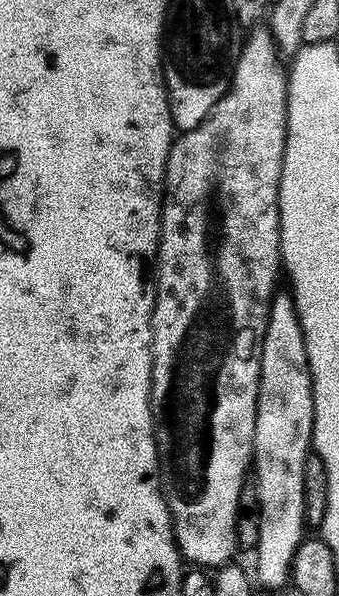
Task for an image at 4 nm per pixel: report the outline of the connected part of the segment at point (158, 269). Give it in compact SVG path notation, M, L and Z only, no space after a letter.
M253 29L253 30L250 30L250 31L249 31L249 32L248 32L248 34L246 34L246 35L249 35L249 36L247 36L247 37L246 37L246 39L245 39L245 36L244 36L244 39L243 39L243 42L242 42L242 43L241 43L241 44L240 44L240 47L239 47L239 54L238 54L238 55L237 55L237 56L236 56L236 59L235 59L235 62L234 62L234 64L233 64L233 78L232 78L232 79L230 79L230 81L229 81L229 87L228 87L228 89L226 89L226 90L225 90L225 95L224 95L224 97L223 97L223 98L222 98L222 99L220 99L220 100L219 100L219 101L218 101L218 103L216 103L216 105L214 105L214 107L213 107L213 112L211 112L211 113L210 113L210 115L208 115L208 117L206 117L206 118L205 118L205 120L204 120L204 121L202 121L202 122L201 122L201 123L200 123L200 125L199 125L199 126L197 126L197 128L196 128L196 129L195 129L195 130L194 130L194 131L186 131L186 132L184 132L184 133L181 133L181 134L178 134L178 135L177 135L177 136L176 136L176 138L174 138L174 141L173 141L173 147L172 147L172 149L170 149L170 150L169 150L169 160L168 160L168 161L167 161L167 165L166 165L166 166L165 166L165 190L164 190L164 192L163 192L163 206L162 206L162 209L161 209L161 241L160 241L160 243L158 243L158 244L157 244L157 258L156 258L156 260L155 260L155 298L154 298L154 301L153 301L153 386L152 386L152 388L151 388L151 394L150 394L150 396L149 396L149 405L150 405L150 407L152 407L152 409L153 409L153 435L154 435L154 437L155 437L155 438L157 438L157 461L158 461L158 464L159 464L159 466L160 466L160 469L161 469L161 486L162 486L162 488L163 488L163 490L164 490L164 492L165 492L165 503L166 503L166 505L168 505L168 507L169 507L169 513L170 513L170 515L172 515L172 517L173 517L173 536L175 536L175 537L176 537L176 539L177 539L177 547L178 547L178 549L180 549L180 550L181 550L181 558L182 558L182 560L185 560L185 561L188 561L188 562L189 562L189 559L190 559L190 561L191 561L191 562L193 562L193 563L190 563L190 564L193 564L193 565L196 565L196 566L197 566L197 567L198 567L198 568L201 568L201 569L210 569L210 568L209 568L209 567L213 567L213 568L212 568L212 569L220 569L220 568L222 568L222 567L224 567L224 566L226 566L226 564L228 564L228 563L229 563L229 562L230 562L230 560L232 560L232 559L229 559L229 558L231 558L231 557L232 557L232 555L233 555L233 554L235 554L235 553L236 553L236 554L238 554L238 551L239 551L239 548L238 548L238 545L237 545L237 513L238 513L238 510L239 510L239 508L240 508L240 506L241 506L241 489L242 489L242 487L244 487L244 486L245 486L245 484L246 484L246 482L247 482L247 476L245 476L245 474L247 474L247 473L248 473L248 474L250 474L250 471L251 471L251 464L252 464L252 461L253 461L253 438L254 438L254 437L255 437L255 417L256 417L256 416L257 416L257 394L258 394L258 393L259 393L259 373L260 373L260 372L261 372L261 350L262 350L262 349L263 349L263 337L264 337L264 336L265 336L265 330L266 330L266 329L267 329L267 321L268 321L268 320L269 320L269 306L270 306L270 305L271 305L271 301L272 301L272 300L273 300L273 297L274 297L274 294L275 294L275 292L276 292L276 291L277 291L277 290L278 290L278 287L277 287L277 274L278 274L278 275L279 275L279 276L280 276L280 275L281 275L281 274L282 274L282 271L283 271L283 264L282 264L282 262L281 262L281 210L280 210L280 209L279 209L279 205L278 205L278 204L277 204L277 202L278 202L278 201L279 201L279 185L280 185L280 184L281 184L281 170L282 170L282 169L283 169L283 157L284 157L284 156L285 156L285 130L286 130L286 129L287 129L287 93L288 93L288 92L289 92L289 85L288 85L288 82L287 82L287 71L286 71L286 68L285 68L285 67L284 67L284 66L283 66L283 67L282 67L282 68L281 68L281 59L280 59L280 57L281 57L281 58L282 58L282 56L281 56L281 55L280 55L280 54L279 54L279 48L278 48L278 46L277 46L277 44L276 44L276 43L274 43L274 42L273 42L273 35L272 35L272 33L270 33L270 31L269 31L269 30L267 30L267 29Z

